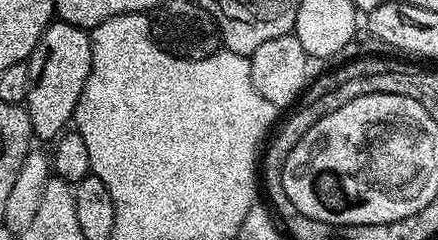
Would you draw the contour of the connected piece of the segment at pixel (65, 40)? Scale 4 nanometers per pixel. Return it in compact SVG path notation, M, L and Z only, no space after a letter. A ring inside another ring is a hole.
M57 19L48 25L48 29L42 34L38 46L26 61L30 70L30 90L26 107L28 117L32 123L33 133L47 142L55 141L61 132L65 131L73 123L78 106L78 98L82 98L82 90L86 86L86 78L92 69L92 38L85 29L68 24L65 20Z

